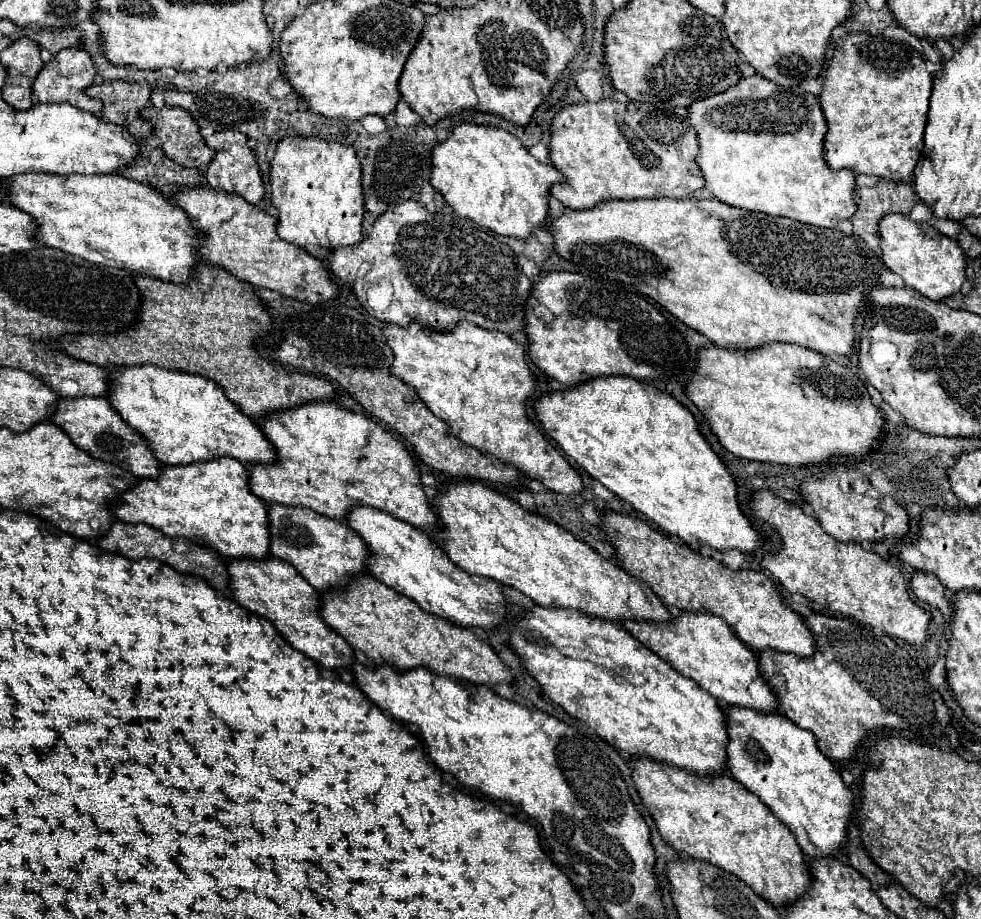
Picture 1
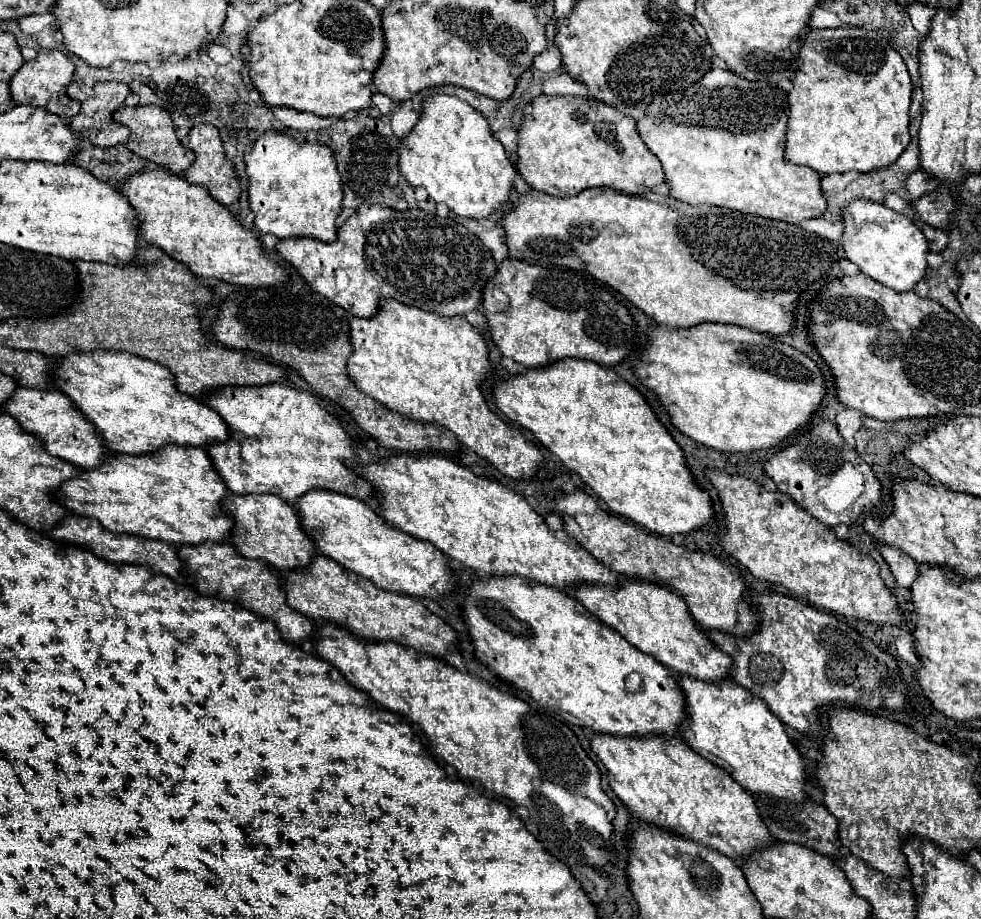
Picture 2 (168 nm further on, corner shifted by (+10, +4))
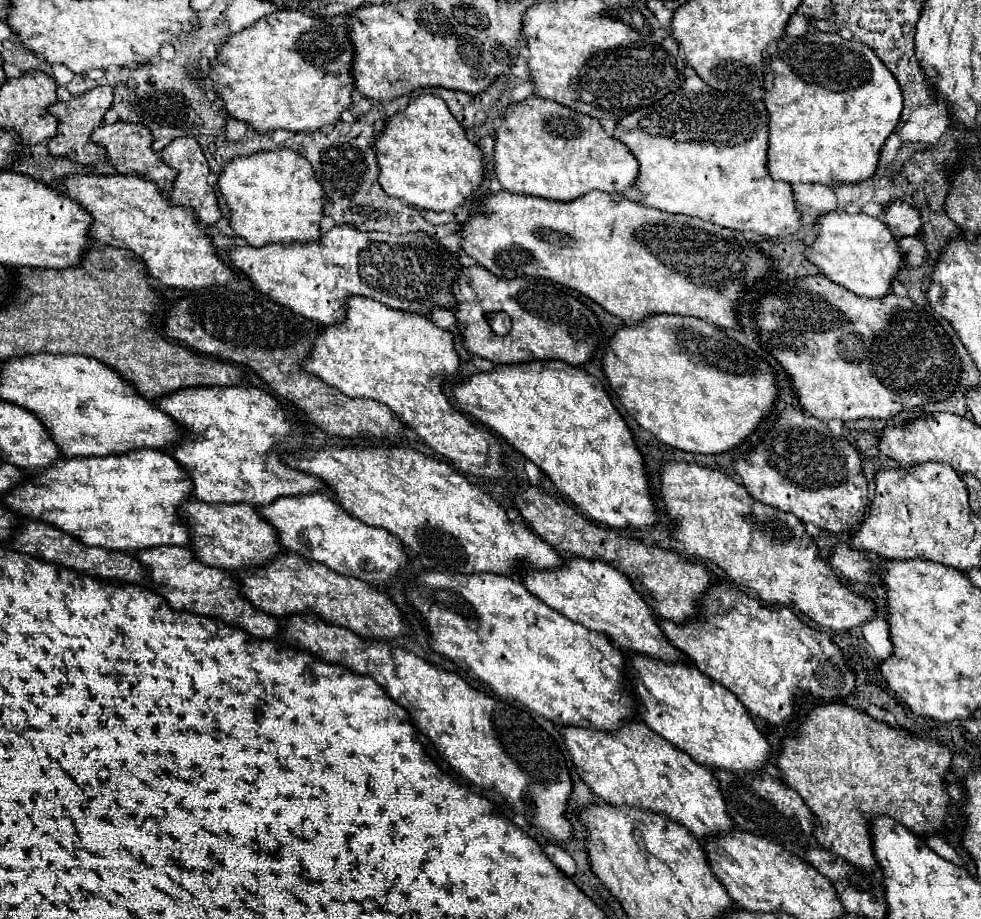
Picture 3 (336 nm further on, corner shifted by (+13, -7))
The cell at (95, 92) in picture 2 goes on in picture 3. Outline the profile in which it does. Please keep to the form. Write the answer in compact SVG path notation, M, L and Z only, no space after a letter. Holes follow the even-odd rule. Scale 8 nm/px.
M94 87L94 89L86 91L84 95L72 97L66 103L54 103L52 107L48 107L48 113L58 119L58 133L54 137L54 143L52 143L52 139L48 141L50 155L66 157L66 159L80 163L80 165L92 165L92 163L104 161L106 159L104 147L92 143L90 135L92 135L92 129L102 123L102 117L108 111L110 103L112 103L112 89L110 87ZM94 105L96 105L96 109L94 109Z

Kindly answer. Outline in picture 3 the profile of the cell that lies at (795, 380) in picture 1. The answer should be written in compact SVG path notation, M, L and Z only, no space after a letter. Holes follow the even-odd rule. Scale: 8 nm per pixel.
M658 313L658 315L650 315L646 319L642 319L640 323L636 325L624 325L620 327L612 337L610 337L610 343L608 343L608 349L604 349L604 357L602 357L602 369L604 369L604 375L608 377L608 383L610 383L610 389L616 393L618 401L624 405L624 409L628 411L628 415L632 419L636 419L636 423L650 431L658 441L670 445L670 447L676 447L676 449L682 449L682 451L690 451L690 453L706 453L706 455L718 455L718 453L724 453L724 451L730 451L734 449L736 445L740 445L756 427L758 423L770 413L772 405L774 405L774 397L776 397L776 387L774 387L774 375L770 373L770 367L768 363L758 357L756 353L752 353L750 349L742 347L738 341L730 339L724 331L720 331L716 325L704 321L704 319L698 319L698 317L682 317L682 315L666 315L666 313Z

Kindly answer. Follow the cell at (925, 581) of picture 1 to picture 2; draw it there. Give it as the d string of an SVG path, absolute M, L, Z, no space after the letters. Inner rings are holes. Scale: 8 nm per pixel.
M881 546L879 552L883 554L885 562L889 564L897 584L901 588L911 588L911 584L919 578L919 566L915 564L915 560L911 556L907 556L903 550L891 548L891 546Z

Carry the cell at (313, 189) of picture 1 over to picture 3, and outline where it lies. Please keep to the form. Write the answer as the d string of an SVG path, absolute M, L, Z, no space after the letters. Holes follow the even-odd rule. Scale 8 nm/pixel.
M290 149L260 151L226 163L218 177L218 189L230 209L230 227L250 247L320 239L318 223L324 215L324 191L314 177L312 165Z

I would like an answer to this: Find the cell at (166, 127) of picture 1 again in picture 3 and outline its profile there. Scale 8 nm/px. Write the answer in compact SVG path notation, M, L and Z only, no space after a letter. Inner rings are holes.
M114 123L114 125L100 125L94 129L90 141L102 145L106 149L108 161L112 163L112 167L116 169L116 173L122 175L136 175L136 177L144 177L152 183L156 183L164 193L172 191L172 185L176 181L176 171L168 169L160 157L152 151L152 135L144 125L136 125L136 123Z

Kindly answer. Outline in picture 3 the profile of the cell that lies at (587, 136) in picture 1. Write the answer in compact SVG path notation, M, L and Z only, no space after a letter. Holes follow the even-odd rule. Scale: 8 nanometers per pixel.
M528 97L504 111L504 125L494 135L494 175L506 191L538 195L554 201L572 201L592 189L606 193L626 193L638 177L638 161L628 147L604 133L598 119L572 111L560 103Z

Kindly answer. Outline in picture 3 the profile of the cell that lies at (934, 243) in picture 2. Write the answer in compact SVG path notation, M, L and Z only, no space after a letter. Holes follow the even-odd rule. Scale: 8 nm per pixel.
M902 237L898 239L898 247L904 263L910 263L910 267L918 267L924 263L926 249L918 237Z

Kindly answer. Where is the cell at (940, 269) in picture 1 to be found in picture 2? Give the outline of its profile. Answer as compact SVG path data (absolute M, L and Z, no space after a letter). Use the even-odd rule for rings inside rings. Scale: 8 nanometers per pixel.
M855 200L843 208L843 222L845 234L841 242L845 254L851 262L855 262L861 268L863 274L897 292L915 290L915 284L927 276L927 238L923 238L923 232L907 216L887 208L881 202Z

